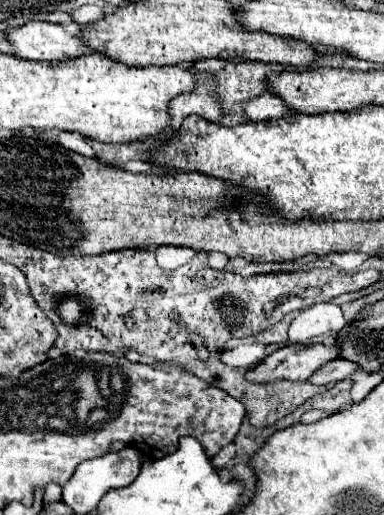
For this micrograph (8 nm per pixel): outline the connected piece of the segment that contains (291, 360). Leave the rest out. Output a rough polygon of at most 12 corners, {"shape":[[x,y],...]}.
{"shape":[[285,344],[247,372],[251,382],[307,380],[339,346]]}

